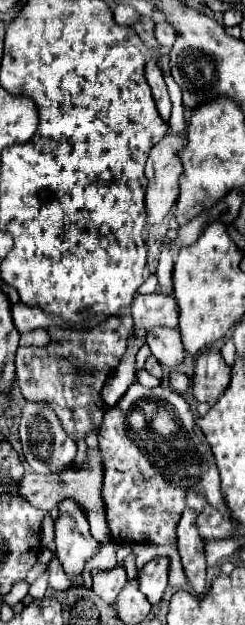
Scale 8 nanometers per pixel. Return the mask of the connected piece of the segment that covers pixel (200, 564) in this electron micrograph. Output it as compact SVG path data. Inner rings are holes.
M188 509L182 513L178 527L178 551L182 557L184 573L194 587L196 593L204 593L206 589L206 551L204 551L204 539L198 533L196 527L196 511Z

